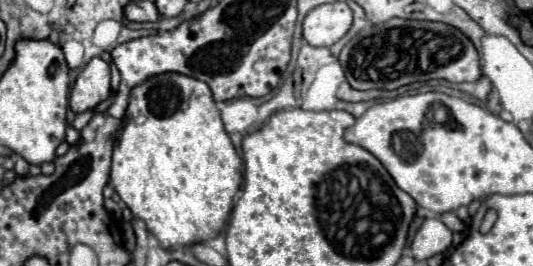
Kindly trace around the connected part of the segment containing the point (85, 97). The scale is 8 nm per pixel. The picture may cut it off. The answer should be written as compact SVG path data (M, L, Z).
M92 58L70 92L70 110L74 114L82 114L92 110L96 104L110 96L110 64L102 58Z

